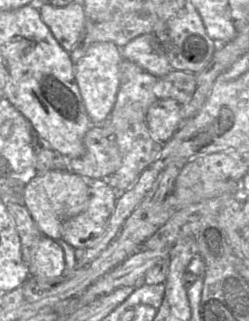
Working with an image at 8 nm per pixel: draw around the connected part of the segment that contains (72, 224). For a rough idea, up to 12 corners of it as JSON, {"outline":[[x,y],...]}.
{"outline":[[106,179],[89,183],[85,211],[62,225],[75,249],[94,246],[118,198]]}

